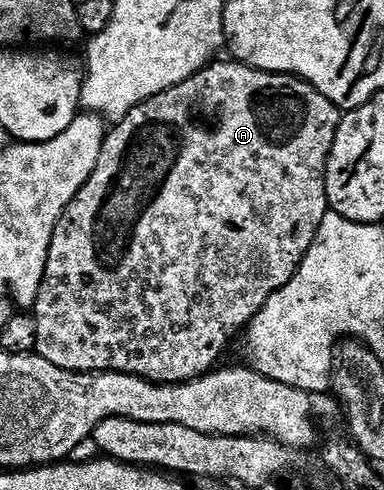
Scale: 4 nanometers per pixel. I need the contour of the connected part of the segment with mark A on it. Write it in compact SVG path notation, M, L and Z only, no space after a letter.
M235 61L220 62L209 63L204 70L194 73L186 81L150 97L145 103L139 103L134 109L130 109L130 113L125 119L119 120L113 126L116 127L113 131L111 128L105 134L102 153L98 157L98 165L94 165L94 173L90 173L86 185L82 185L82 189L78 189L74 201L70 201L70 205L66 205L66 209L54 229L46 257L46 273L42 277L42 285L38 289L34 308L34 314L38 321L38 345L35 354L50 361L50 365L58 365L58 369L66 369L67 371L86 371L89 373L121 371L124 375L137 375L143 379L149 379L151 383L186 383L189 379L199 379L200 376L208 374L219 364L216 362L223 357L224 350L228 347L228 339L234 338L239 331L241 334L247 328L253 317L262 309L262 305L266 305L266 301L270 301L270 297L274 293L278 293L278 289L282 289L282 285L286 285L290 281L290 277L294 277L301 261L306 257L306 253L322 225L322 217L326 217L326 213L330 209L326 197L324 174L328 168L328 154L334 145L334 137L338 133L338 125L342 118L341 108L334 106L329 99L322 93L318 93L318 89L312 87L305 79L297 79L295 75L278 75L274 71L259 71L253 67L247 67L245 63Z

